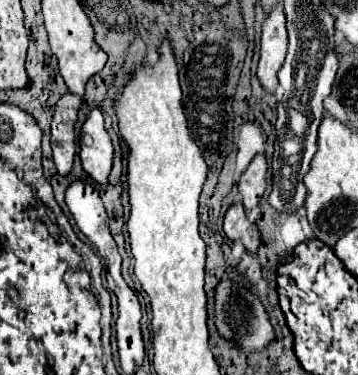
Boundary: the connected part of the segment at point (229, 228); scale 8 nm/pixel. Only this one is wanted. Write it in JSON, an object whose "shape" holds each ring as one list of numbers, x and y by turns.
{"shape":[[232,203,224,215,224,233,226,237,230,237,230,241,240,239,246,247,246,251,256,253,258,245,260,245,260,231,256,227,256,223,252,223,246,217,244,205,242,203]]}

